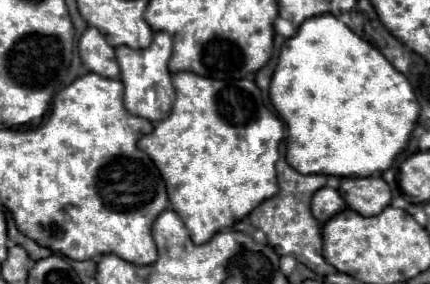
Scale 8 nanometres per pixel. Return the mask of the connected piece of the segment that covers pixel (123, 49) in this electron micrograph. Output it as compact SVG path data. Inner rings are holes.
M157 32L153 38L153 44L145 50L133 50L129 46L117 46L117 62L121 68L121 80L125 84L125 108L141 118L147 118L151 122L159 122L169 116L171 106L175 102L175 90L171 84L171 72L167 68L167 62L171 58L173 42L171 36L165 32Z

